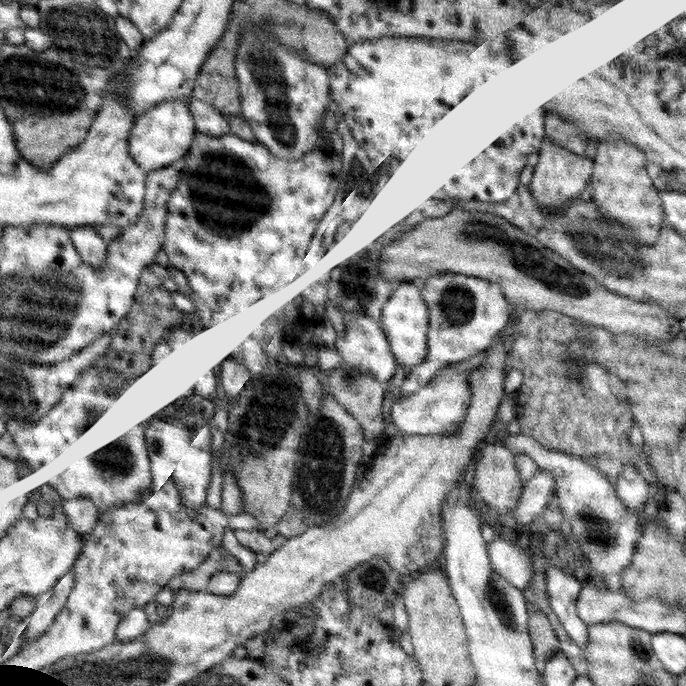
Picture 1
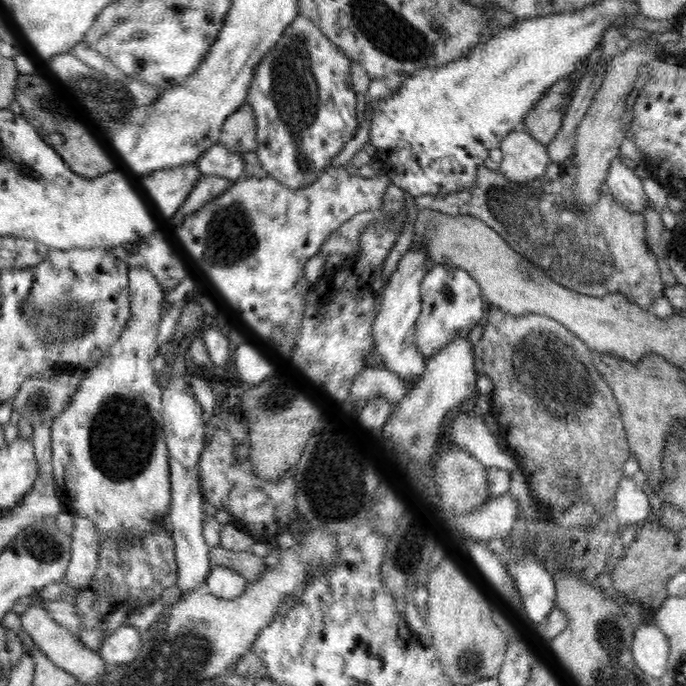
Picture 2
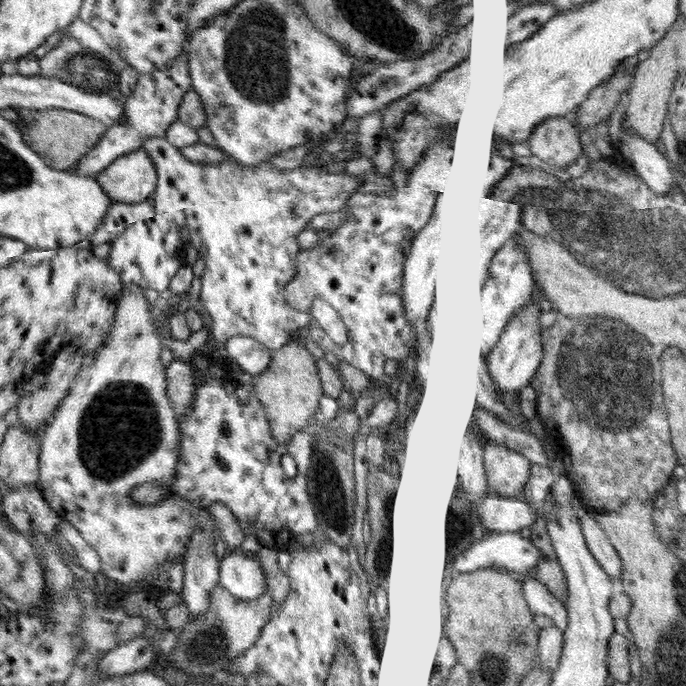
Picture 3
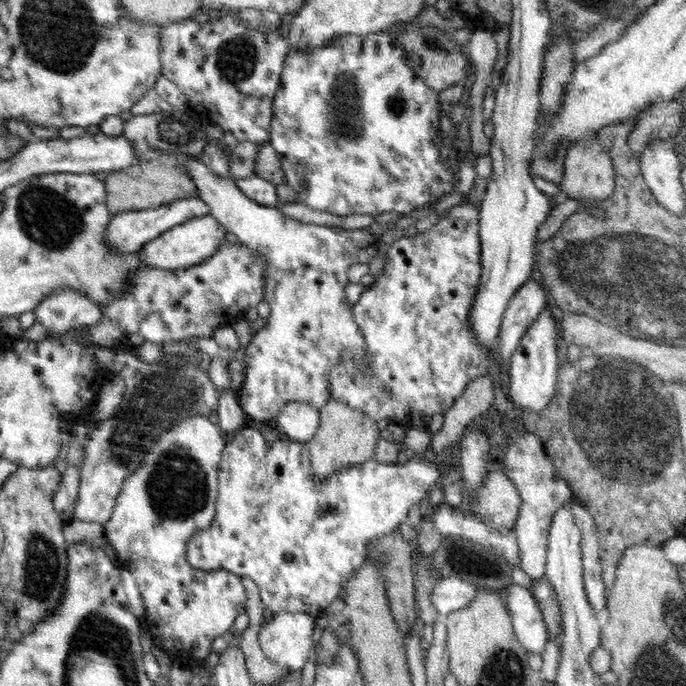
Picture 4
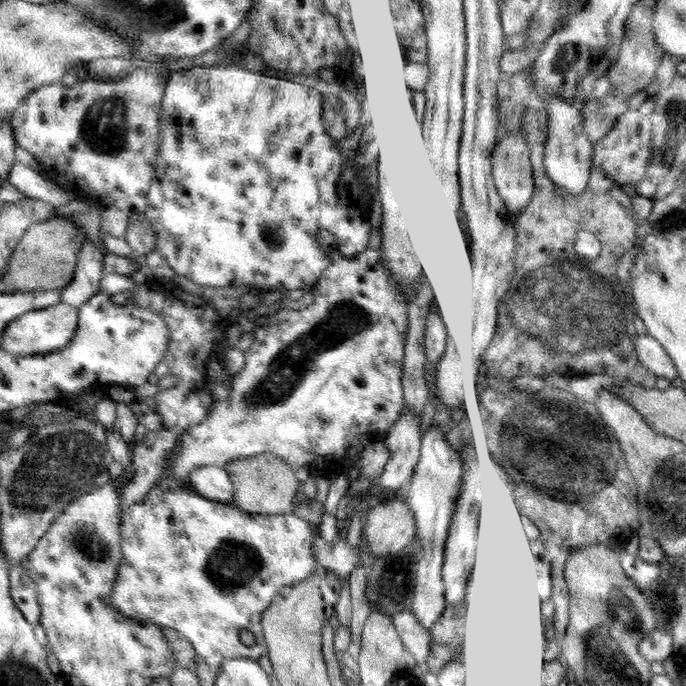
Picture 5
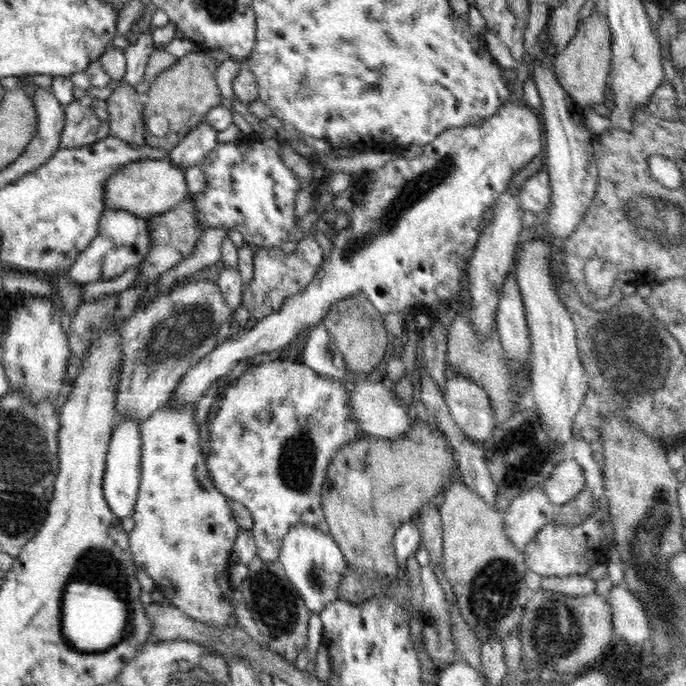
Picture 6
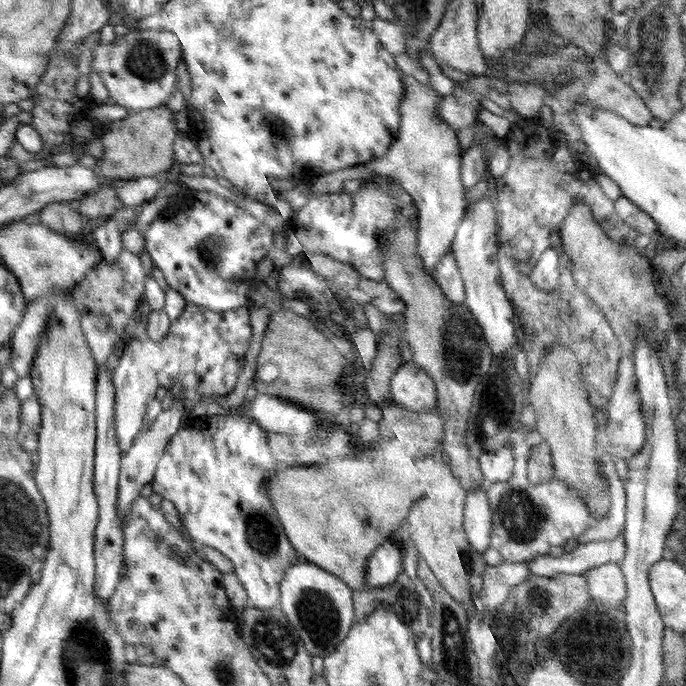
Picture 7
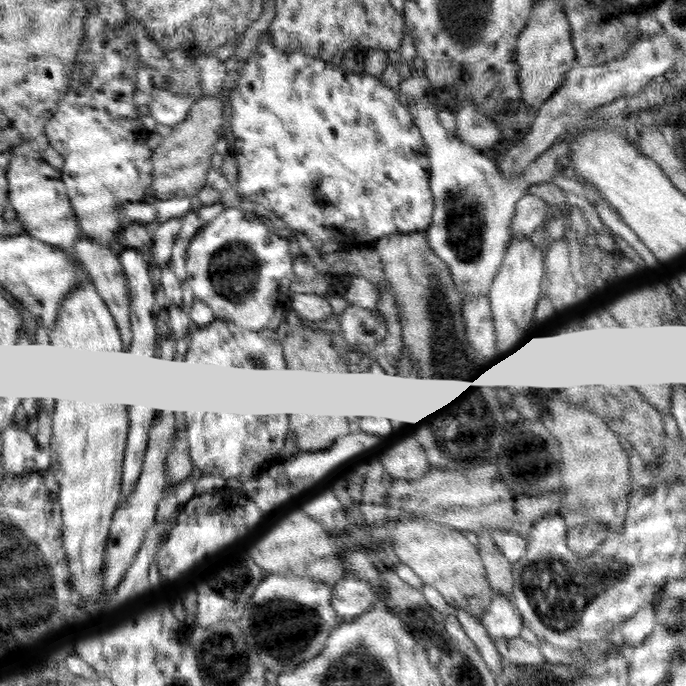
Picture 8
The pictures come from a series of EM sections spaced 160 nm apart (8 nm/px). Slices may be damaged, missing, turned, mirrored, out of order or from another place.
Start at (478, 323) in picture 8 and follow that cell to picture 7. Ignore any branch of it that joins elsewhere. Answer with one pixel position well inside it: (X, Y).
(447, 274)

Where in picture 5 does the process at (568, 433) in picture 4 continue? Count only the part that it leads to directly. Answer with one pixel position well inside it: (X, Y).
(575, 491)

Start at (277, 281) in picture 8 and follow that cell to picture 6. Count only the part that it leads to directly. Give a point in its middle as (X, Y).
(258, 202)

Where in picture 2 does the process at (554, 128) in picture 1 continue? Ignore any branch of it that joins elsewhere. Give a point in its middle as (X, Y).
(545, 120)

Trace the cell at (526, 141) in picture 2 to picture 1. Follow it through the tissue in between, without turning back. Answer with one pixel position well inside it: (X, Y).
(559, 176)

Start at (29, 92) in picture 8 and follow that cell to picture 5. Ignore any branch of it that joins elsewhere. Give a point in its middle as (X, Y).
(20, 45)

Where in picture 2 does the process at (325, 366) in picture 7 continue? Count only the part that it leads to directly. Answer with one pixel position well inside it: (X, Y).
(287, 405)

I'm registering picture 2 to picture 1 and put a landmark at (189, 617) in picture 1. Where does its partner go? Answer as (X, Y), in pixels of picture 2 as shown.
(190, 622)

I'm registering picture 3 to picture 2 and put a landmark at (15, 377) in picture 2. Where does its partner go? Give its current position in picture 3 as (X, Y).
(7, 379)

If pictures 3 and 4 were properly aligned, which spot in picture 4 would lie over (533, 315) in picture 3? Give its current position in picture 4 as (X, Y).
(542, 366)

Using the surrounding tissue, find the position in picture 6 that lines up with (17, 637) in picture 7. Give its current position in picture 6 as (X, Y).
(24, 569)

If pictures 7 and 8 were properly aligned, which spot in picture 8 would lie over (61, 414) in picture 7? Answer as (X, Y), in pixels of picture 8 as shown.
(87, 475)

